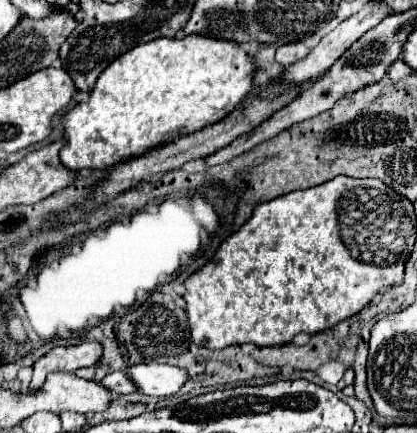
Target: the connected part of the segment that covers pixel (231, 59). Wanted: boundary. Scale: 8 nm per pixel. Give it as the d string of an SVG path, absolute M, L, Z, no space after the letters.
M192 34L192 36L184 36L182 40L178 38L156 38L152 42L146 42L146 44L140 44L132 50L128 50L126 54L122 54L120 58L116 58L116 62L112 62L108 66L108 70L104 70L104 74L100 74L100 78L96 80L96 86L94 90L90 92L90 98L88 102L80 102L76 104L64 118L62 118L62 126L64 126L64 136L66 136L66 144L62 146L60 150L60 162L72 170L72 172L78 172L78 170L84 170L84 168L90 168L90 170L104 170L104 168L112 168L120 162L128 162L132 158L138 158L140 154L146 154L148 150L154 150L156 146L160 146L168 136L186 136L186 134L192 134L196 130L202 130L206 126L212 126L216 122L220 122L222 118L226 118L238 104L240 100L248 94L250 86L252 86L252 60L250 56L236 44L236 42L220 42L216 38L208 38L208 36L198 36L198 34Z

